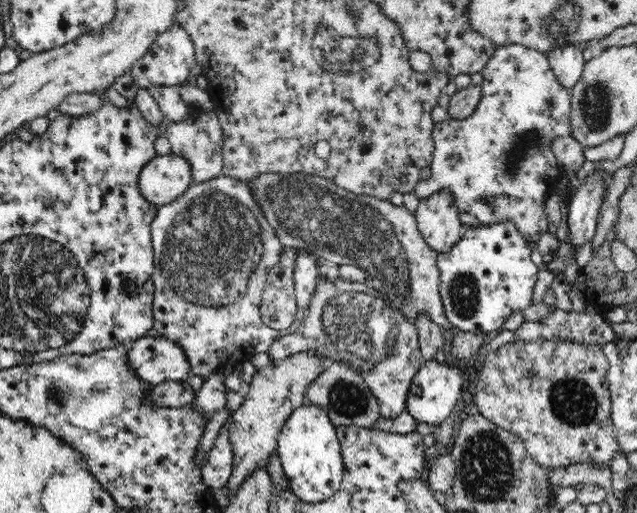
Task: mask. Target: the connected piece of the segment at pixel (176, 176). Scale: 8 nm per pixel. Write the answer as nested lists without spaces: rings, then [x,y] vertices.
[[[170,153],[156,155],[140,170],[137,178],[142,197],[156,206],[174,202],[191,184],[190,163],[184,157]]]

